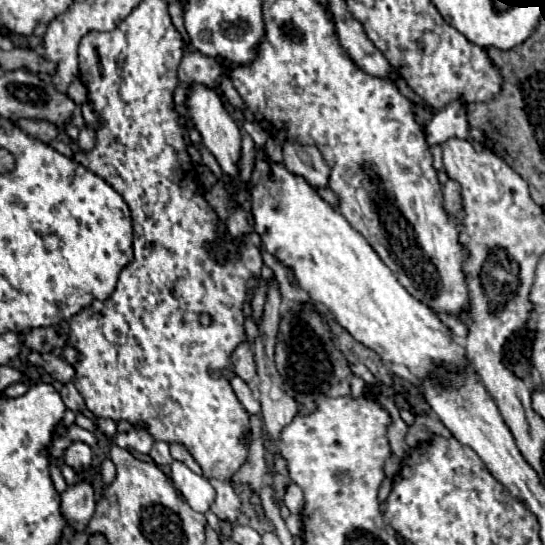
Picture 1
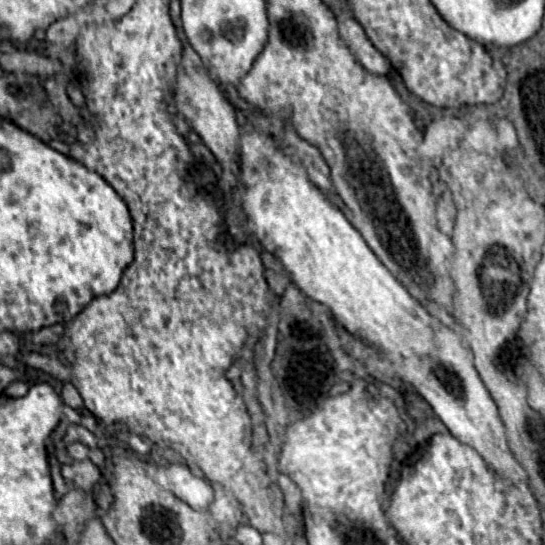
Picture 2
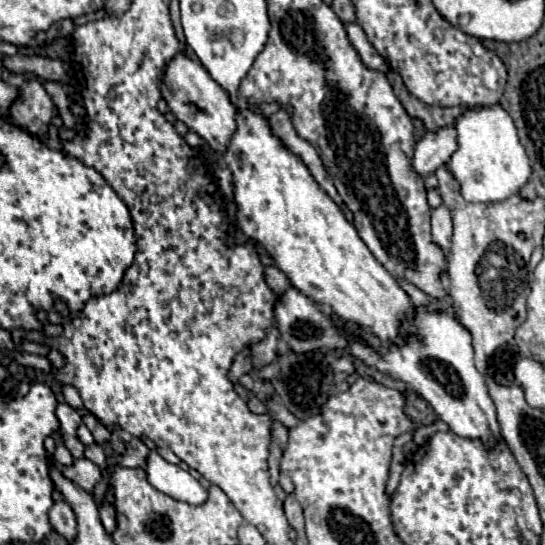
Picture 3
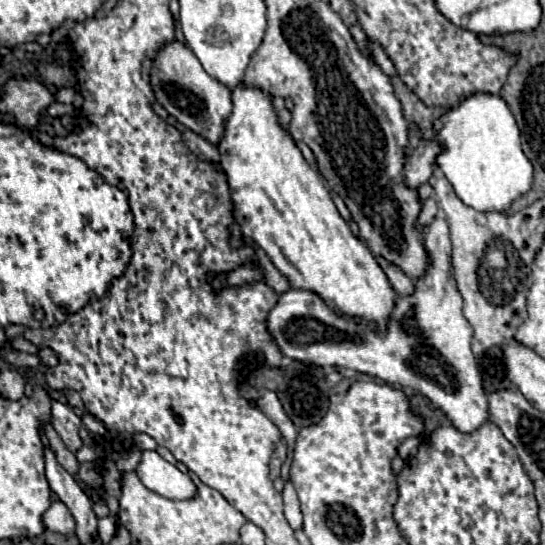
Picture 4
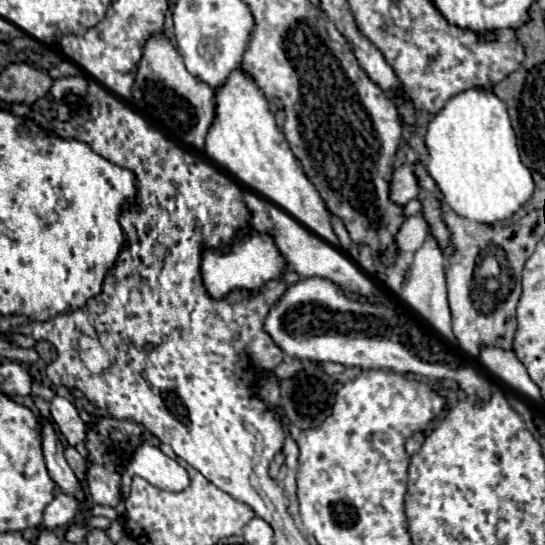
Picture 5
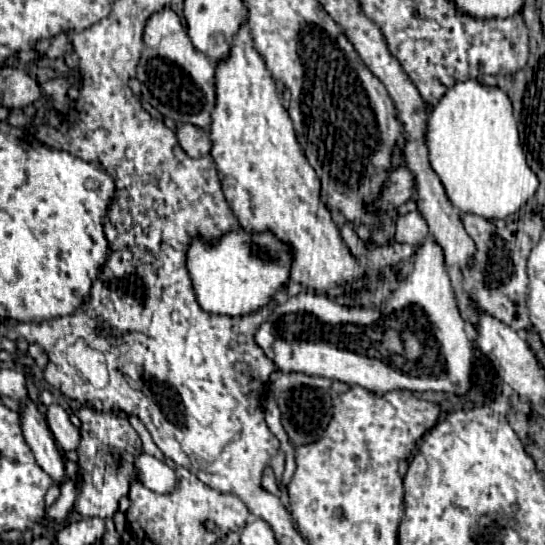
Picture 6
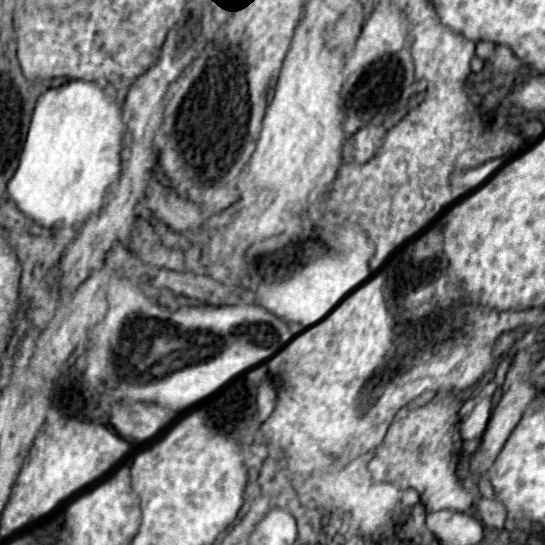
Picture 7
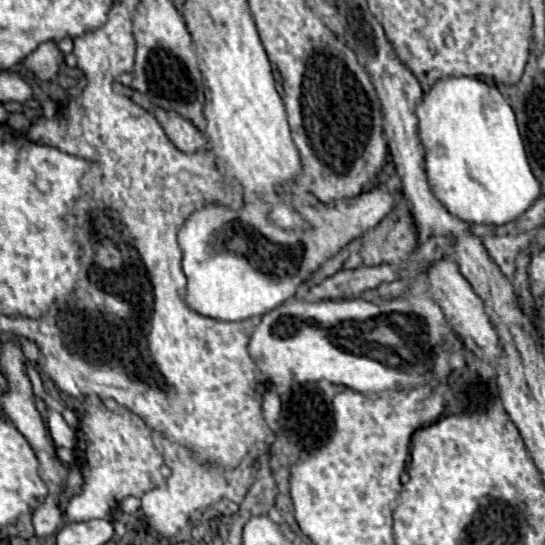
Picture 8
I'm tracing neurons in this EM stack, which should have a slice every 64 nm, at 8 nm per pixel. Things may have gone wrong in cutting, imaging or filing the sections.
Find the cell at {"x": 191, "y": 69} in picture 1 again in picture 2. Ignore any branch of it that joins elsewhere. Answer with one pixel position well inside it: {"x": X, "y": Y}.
{"x": 189, "y": 59}

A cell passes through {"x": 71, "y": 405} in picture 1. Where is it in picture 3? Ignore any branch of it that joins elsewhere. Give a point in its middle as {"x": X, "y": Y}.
{"x": 74, "y": 399}

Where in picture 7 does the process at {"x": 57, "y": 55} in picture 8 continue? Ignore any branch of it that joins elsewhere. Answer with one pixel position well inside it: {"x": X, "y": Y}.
{"x": 504, "y": 62}

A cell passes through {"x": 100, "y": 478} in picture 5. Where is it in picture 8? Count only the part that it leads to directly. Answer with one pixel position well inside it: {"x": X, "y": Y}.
{"x": 121, "y": 457}

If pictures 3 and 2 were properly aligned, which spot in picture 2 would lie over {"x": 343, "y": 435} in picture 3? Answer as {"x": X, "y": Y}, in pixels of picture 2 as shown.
{"x": 343, "y": 435}

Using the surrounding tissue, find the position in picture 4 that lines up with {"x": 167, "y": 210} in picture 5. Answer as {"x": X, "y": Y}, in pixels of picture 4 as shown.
{"x": 158, "y": 223}

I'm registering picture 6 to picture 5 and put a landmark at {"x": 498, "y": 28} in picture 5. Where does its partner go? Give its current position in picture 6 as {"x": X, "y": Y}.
{"x": 501, "y": 23}

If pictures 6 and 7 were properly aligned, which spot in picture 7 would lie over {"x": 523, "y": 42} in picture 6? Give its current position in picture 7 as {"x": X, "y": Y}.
{"x": 22, "y": 43}

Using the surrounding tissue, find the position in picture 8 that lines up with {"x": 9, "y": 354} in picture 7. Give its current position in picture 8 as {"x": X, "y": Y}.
{"x": 539, "y": 348}

